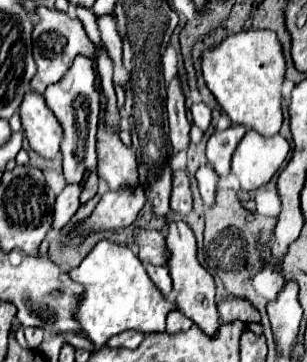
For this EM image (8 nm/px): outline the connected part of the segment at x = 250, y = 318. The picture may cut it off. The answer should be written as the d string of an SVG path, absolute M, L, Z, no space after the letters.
M234 297L224 299L218 305L218 313L222 323L232 323L232 321L242 321L242 323L258 323L260 321L260 313L248 305L246 301L236 301Z

